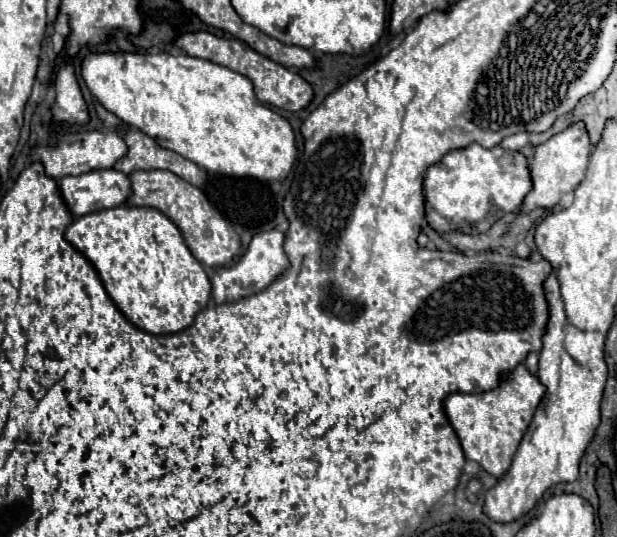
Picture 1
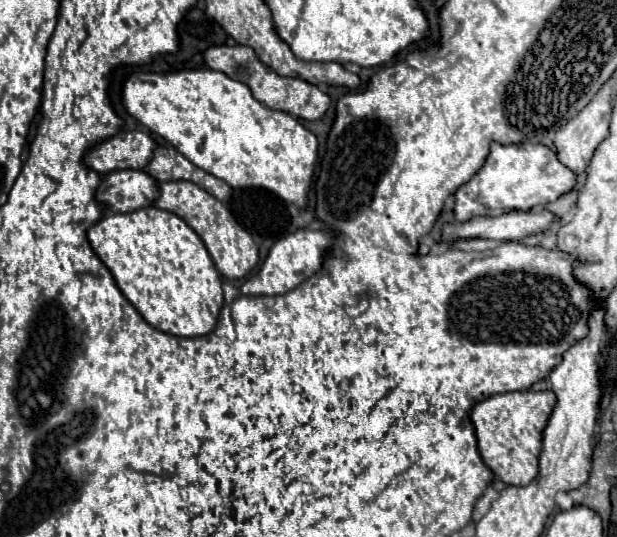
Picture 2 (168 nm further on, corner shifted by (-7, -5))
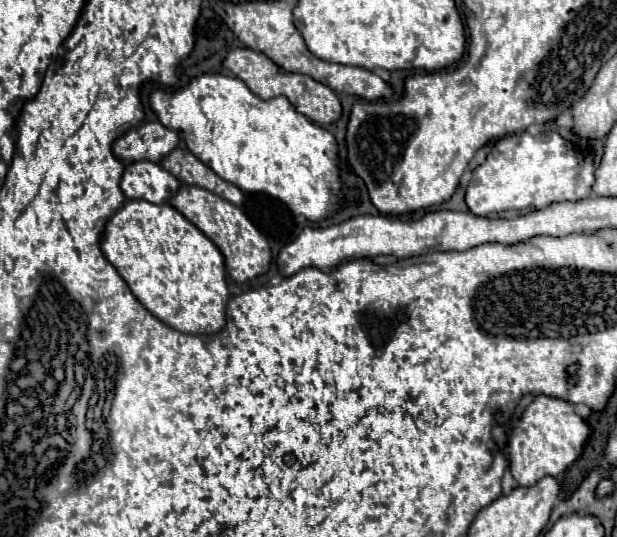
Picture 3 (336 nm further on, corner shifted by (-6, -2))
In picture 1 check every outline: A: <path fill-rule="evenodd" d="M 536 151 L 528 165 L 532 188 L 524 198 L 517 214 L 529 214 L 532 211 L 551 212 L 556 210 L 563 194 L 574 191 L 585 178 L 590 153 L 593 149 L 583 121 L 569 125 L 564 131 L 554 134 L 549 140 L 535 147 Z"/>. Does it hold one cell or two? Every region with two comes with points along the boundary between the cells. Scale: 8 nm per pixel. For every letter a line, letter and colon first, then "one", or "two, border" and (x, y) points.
A: one

